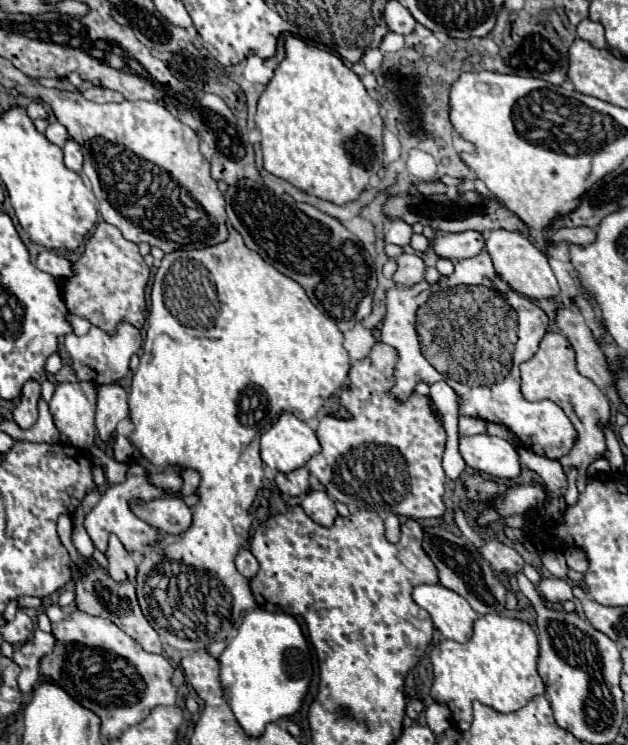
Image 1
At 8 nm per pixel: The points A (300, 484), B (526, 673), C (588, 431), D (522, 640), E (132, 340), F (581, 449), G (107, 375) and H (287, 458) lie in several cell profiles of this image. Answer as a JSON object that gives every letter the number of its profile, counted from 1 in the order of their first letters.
{"A":1,"B":2,"C":3,"D":2,"E":4,"F":3,"G":4,"H":5}

